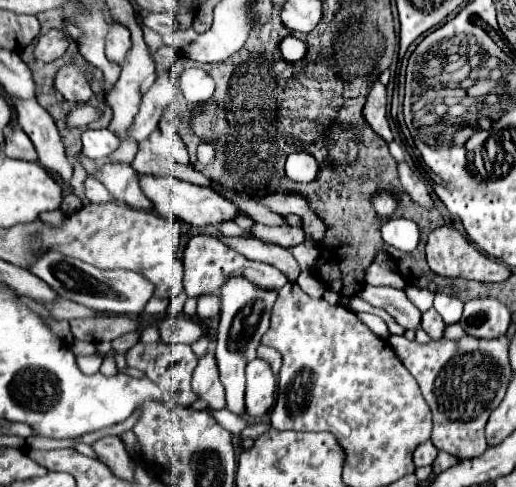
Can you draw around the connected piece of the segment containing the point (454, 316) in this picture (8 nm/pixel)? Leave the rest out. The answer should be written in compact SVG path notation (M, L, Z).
M436 294L434 296L434 308L444 318L446 324L456 324L462 316L462 302L450 294Z

